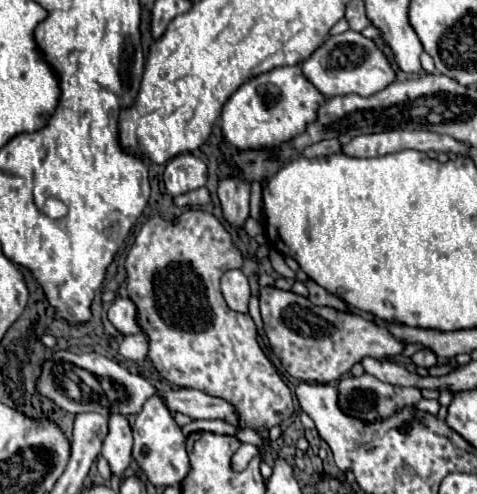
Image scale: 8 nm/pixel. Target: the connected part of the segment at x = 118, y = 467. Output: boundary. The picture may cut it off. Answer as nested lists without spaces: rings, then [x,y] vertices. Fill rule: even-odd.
[[[109,414],[109,432],[103,440],[101,454],[107,458],[111,472],[115,476],[121,476],[123,470],[131,464],[131,446],[133,446],[133,434],[127,416],[121,414]]]

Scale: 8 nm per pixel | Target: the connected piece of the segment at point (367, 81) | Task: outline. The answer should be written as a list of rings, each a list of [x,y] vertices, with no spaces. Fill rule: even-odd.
[[[355,30],[329,36],[307,60],[301,62],[301,68],[307,80],[311,80],[315,88],[327,98],[343,94],[373,96],[381,92],[381,88],[387,88],[391,82],[395,82],[395,70],[385,52],[371,38],[365,38]]]

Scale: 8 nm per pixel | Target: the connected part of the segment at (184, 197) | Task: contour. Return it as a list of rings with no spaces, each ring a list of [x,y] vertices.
[[[197,188],[193,192],[187,192],[187,194],[181,194],[175,198],[175,204],[179,208],[185,208],[185,206],[207,206],[211,202],[211,194],[207,188]]]

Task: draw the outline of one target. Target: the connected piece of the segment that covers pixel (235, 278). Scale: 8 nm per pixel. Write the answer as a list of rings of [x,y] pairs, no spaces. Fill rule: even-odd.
[[[229,270],[229,272],[225,272],[223,278],[221,278],[221,290],[223,290],[225,302],[227,302],[227,306],[231,310],[243,312],[243,314],[249,312],[251,290],[249,290],[247,276],[241,270]]]

